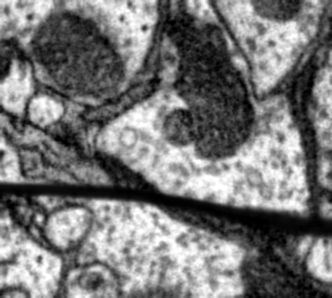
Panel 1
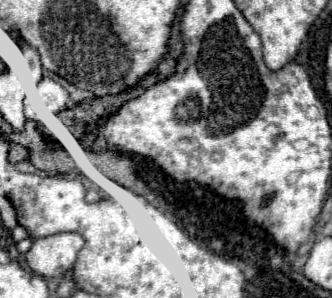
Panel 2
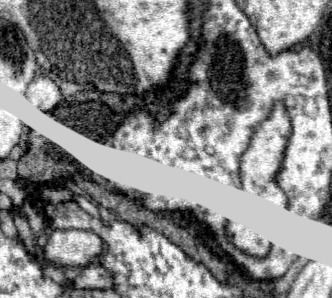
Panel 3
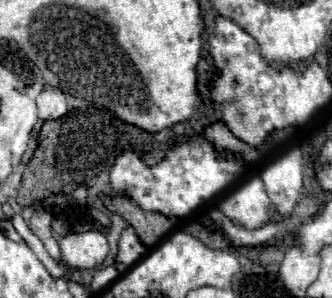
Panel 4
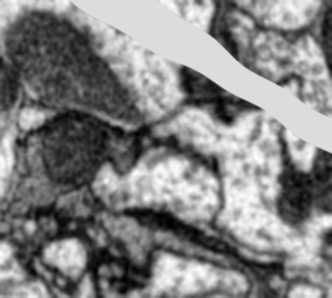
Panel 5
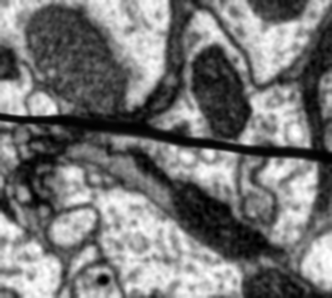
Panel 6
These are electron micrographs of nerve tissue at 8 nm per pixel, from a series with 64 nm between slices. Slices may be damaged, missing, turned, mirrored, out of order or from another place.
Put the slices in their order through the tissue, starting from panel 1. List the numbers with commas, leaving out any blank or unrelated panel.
1, 2, 6, 3, 4, 5

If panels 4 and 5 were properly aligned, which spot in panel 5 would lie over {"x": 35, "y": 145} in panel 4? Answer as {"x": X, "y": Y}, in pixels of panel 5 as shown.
{"x": 27, "y": 156}

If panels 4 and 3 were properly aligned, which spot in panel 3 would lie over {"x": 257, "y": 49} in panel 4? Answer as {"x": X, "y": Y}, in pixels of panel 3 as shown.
{"x": 256, "y": 29}

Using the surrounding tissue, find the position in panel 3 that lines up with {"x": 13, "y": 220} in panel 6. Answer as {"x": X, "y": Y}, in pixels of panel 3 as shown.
{"x": 6, "y": 237}

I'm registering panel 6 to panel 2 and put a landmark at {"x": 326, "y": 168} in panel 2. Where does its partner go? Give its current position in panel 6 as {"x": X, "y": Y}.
{"x": 314, "y": 171}

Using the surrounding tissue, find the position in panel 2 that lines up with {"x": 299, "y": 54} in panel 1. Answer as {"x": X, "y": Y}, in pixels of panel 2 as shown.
{"x": 307, "y": 30}

